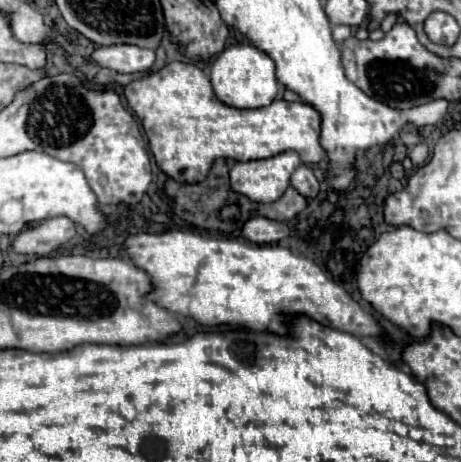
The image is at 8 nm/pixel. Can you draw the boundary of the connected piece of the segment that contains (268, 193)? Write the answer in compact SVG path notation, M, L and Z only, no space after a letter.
M292 150L266 160L236 162L229 172L230 189L254 202L274 202L290 186L290 176L298 166L300 156Z

